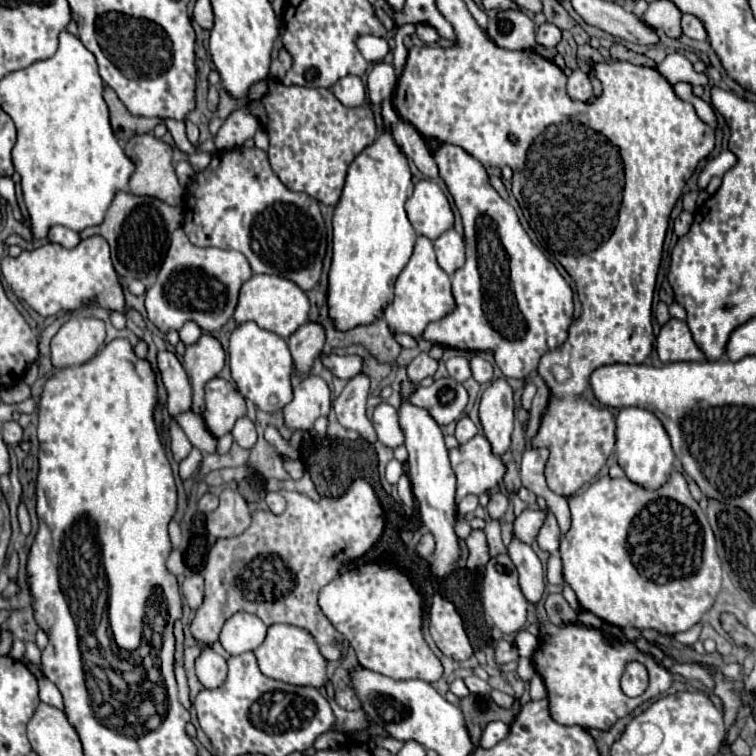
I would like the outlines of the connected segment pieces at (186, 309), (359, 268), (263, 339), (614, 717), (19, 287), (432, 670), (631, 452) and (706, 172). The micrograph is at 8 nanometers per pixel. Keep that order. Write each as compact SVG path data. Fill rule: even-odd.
M176 229L156 283L146 291L146 319L164 335L172 329L180 331L186 321L194 321L204 333L220 331L232 319L240 287L250 277L252 269L242 253L218 247L196 247L182 229Z
M390 99L382 101L382 115L388 131L366 147L350 165L342 197L332 217L332 265L328 273L328 315L338 331L372 325L394 295L394 281L406 267L416 231L412 229L404 203L412 195L412 173L406 155L392 137L392 123L398 121Z
M246 321L236 325L236 329L230 335L230 347L228 347L228 361L232 369L232 379L238 385L238 391L250 399L256 407L260 407L266 413L274 413L282 409L282 405L290 403L292 397L292 357L286 345L286 339L280 335L260 329L254 321Z
M544 623L540 625L538 631L538 649L532 655L532 663L534 669L540 673L546 691L548 691L548 703L550 703L550 715L556 723L560 725L580 725L582 729L600 729L600 731L608 731L620 717L632 713L638 705L642 705L644 701L664 693L670 689L672 685L672 673L662 667L660 663L656 663L656 659L652 655L639 652L631 641L620 641L614 637L608 637L602 629L594 629L594 627L586 627L582 623L568 623L568 625L552 625L552 623ZM630 661L639 661L644 664L649 676L649 684L640 695L640 697L626 697L620 689L620 677L626 669L626 665Z
M90 237L80 241L74 249L64 249L62 245L48 243L34 251L22 251L20 257L4 257L2 275L16 293L42 317L56 315L60 311L72 311L86 305L90 299L98 299L104 309L124 307L124 295L110 261L110 247L102 237Z
M364 565L346 571L320 591L318 603L332 625L350 641L362 667L392 679L424 679L432 683L442 677L442 663L422 637L420 595L396 567Z
M640 407L622 409L616 423L616 457L626 477L644 489L660 489L674 471L674 451L662 423L654 417L654 413Z
M728 149L722 151L718 157L710 159L698 175L698 189L706 189L710 183L710 177L714 177L714 175L722 177L722 173L726 173L730 167L734 167L734 163L736 163L736 157Z

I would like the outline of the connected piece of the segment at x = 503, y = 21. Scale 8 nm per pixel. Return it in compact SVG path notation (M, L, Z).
M502 11L488 21L486 35L494 45L510 51L526 51L536 47L534 39L534 23L522 11Z

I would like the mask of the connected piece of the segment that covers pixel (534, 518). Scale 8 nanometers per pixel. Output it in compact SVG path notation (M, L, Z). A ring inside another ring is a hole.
M526 509L526 511L522 511L522 515L518 515L514 521L514 535L522 537L522 541L532 545L542 523L546 521L546 517L548 517L548 509Z

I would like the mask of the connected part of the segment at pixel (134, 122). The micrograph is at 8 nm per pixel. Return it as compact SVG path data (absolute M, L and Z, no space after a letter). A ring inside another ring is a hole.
M106 87L104 89L104 101L110 109L110 123L112 129L116 133L116 137L126 143L130 137L138 135L138 133L152 133L154 127L160 123L160 119L148 119L148 117L136 117L132 115L124 103L118 99L118 95L114 93L114 89Z

